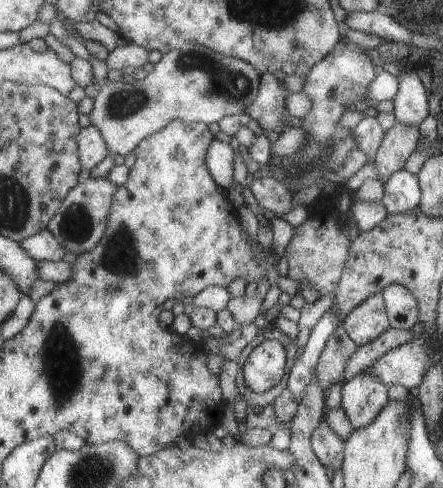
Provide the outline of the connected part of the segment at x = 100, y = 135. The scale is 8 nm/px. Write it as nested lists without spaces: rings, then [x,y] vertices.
[[[94,124],[80,132],[78,142],[80,142],[80,158],[87,170],[96,168],[102,160],[110,156],[110,148],[106,144],[104,133]]]

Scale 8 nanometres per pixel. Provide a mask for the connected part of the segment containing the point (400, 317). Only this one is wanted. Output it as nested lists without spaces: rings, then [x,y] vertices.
[[[392,283],[382,291],[386,301],[390,326],[397,329],[411,329],[419,322],[419,301],[407,286]]]

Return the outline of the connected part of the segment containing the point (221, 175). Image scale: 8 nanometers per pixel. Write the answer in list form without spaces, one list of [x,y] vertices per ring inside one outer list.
[[[212,140],[211,147],[208,148],[207,167],[211,175],[215,177],[216,184],[224,190],[229,190],[233,182],[235,152],[228,143]]]

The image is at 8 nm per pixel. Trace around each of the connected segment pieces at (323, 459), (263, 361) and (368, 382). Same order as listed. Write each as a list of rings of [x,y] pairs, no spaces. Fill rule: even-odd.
[[[322,420],[312,433],[311,445],[314,454],[324,466],[330,466],[335,471],[341,467],[345,455],[345,441]]]
[[[267,338],[252,349],[240,370],[246,386],[262,394],[280,384],[286,374],[286,348],[278,339]]]
[[[368,372],[343,383],[341,407],[355,428],[368,426],[387,406],[389,386]]]

